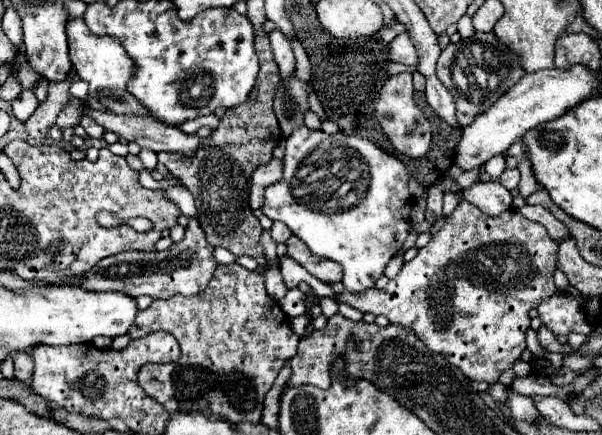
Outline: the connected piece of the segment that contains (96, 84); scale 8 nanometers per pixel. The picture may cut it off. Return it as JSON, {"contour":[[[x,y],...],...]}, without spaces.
{"contour":[[[68,17],[66,25],[68,47],[70,47],[70,61],[76,75],[82,81],[90,83],[90,95],[98,97],[100,103],[112,113],[140,113],[148,115],[148,111],[126,91],[128,77],[132,77],[132,59],[124,53],[120,41],[110,35],[96,35],[88,29],[82,17]]]}

